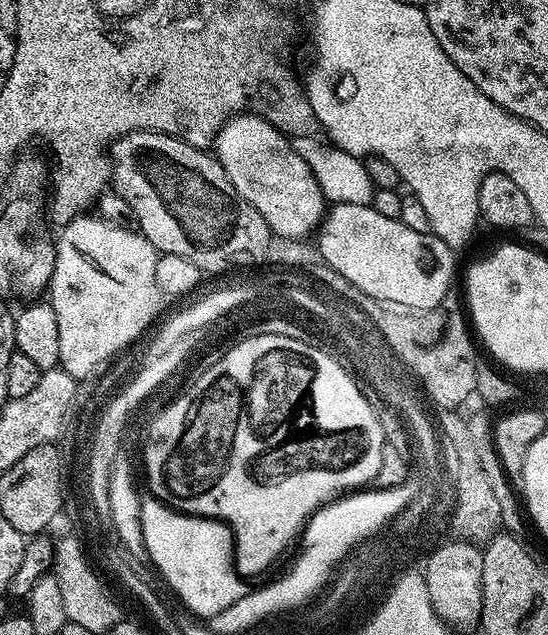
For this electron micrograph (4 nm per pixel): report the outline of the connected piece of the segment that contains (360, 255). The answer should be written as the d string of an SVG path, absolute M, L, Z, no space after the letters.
M370 204L333 205L317 236L318 252L326 259L325 267L336 270L352 286L372 294L372 298L409 308L435 308L451 291L455 256L452 249L430 232L419 234L408 230L401 220L376 214Z

